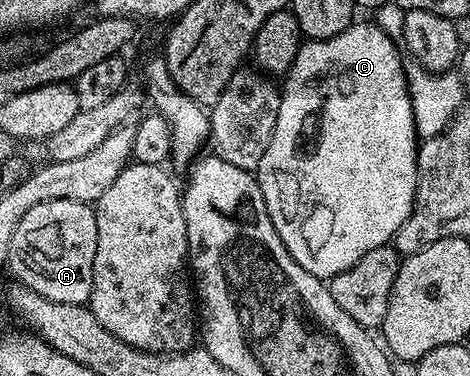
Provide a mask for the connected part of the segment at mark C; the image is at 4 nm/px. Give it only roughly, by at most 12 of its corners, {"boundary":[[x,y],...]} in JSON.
{"boundary":[[373,21],[302,42],[255,172],[322,281],[417,192],[403,62]]}

